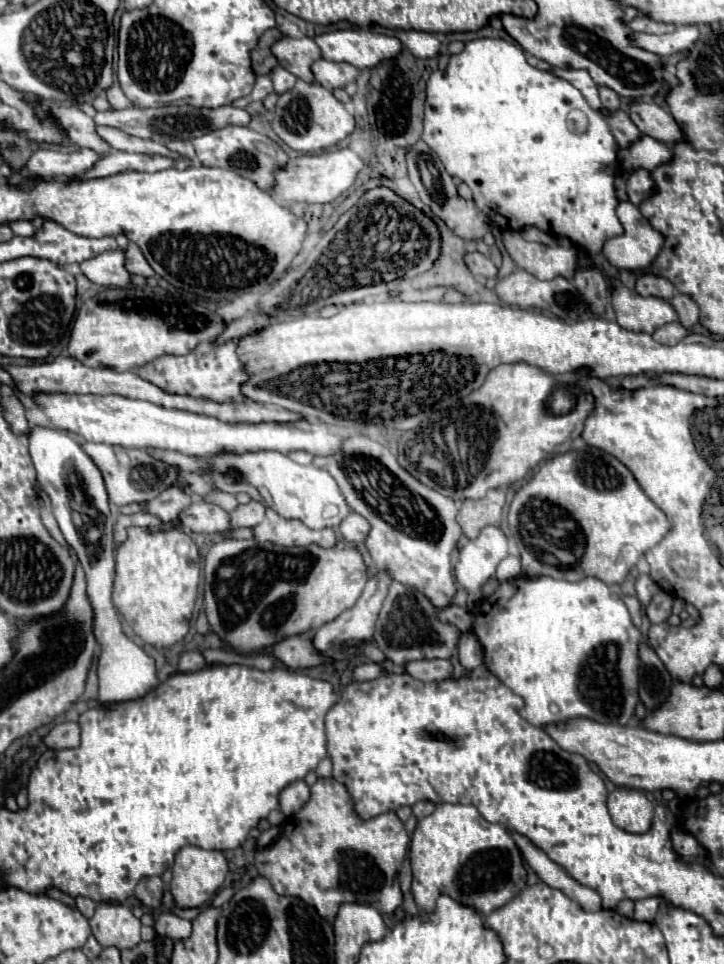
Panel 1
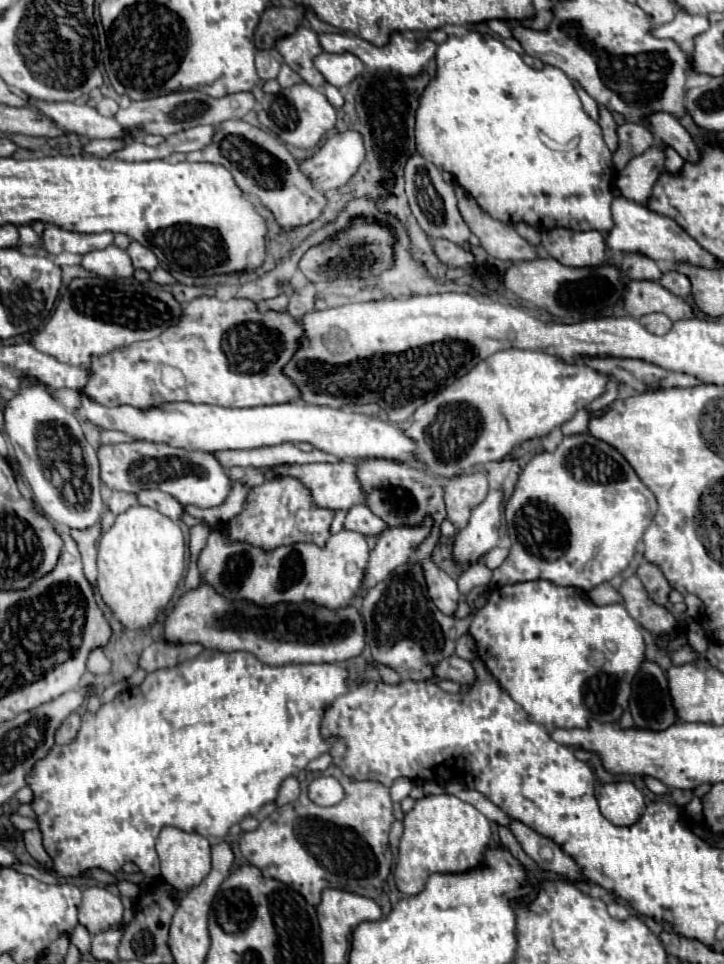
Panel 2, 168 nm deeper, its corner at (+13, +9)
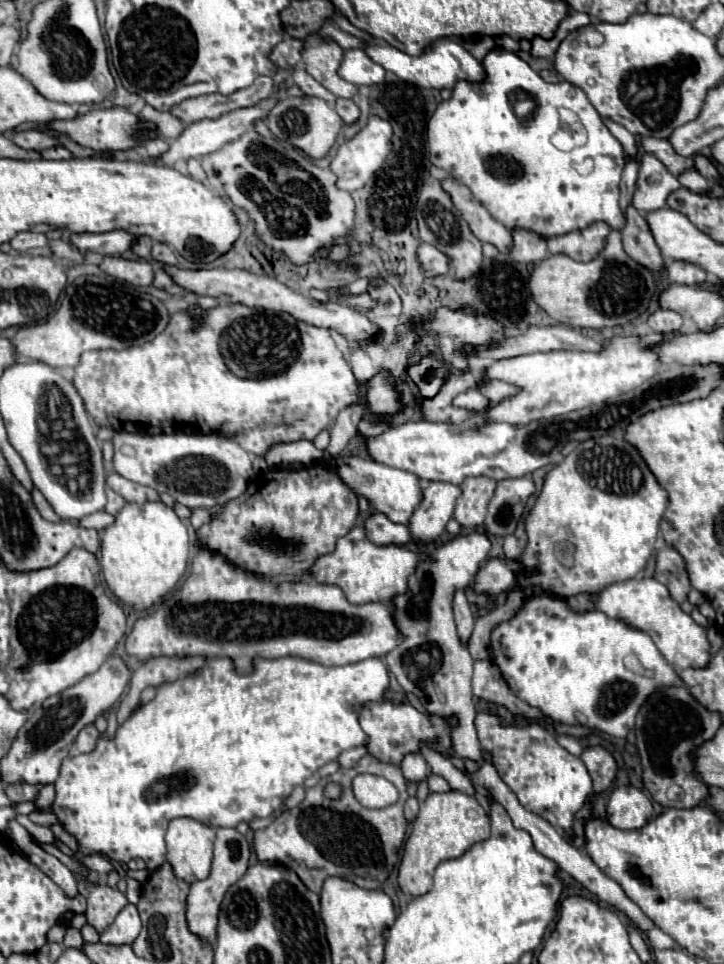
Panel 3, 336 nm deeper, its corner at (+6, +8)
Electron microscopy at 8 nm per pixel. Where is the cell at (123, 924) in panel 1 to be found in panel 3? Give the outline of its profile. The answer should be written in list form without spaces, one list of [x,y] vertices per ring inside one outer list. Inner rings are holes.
[[[95,884],[87,896],[87,924],[91,924],[99,934],[113,924],[115,916],[127,906],[125,894],[103,884]]]

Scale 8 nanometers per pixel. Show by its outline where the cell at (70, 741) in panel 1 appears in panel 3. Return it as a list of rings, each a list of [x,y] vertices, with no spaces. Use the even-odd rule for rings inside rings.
[[[93,724],[85,726],[85,728],[79,732],[77,740],[75,740],[75,750],[77,750],[77,752],[91,752],[91,750],[95,748],[97,738],[99,738],[99,732],[95,730],[95,726],[93,726]]]

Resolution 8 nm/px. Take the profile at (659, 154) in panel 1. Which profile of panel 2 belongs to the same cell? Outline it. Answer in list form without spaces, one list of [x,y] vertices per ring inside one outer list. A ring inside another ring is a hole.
[[[668,147],[668,151],[666,151],[666,171],[672,173],[672,175],[678,175],[682,171],[682,167],[684,167],[684,159],[672,147]]]

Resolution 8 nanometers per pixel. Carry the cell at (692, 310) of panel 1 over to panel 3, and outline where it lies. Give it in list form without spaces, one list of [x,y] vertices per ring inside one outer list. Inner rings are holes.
[[[671,262],[667,266],[667,276],[669,276],[669,282],[673,284],[687,284],[687,286],[695,286],[695,284],[703,284],[707,280],[707,274],[691,264],[691,262]]]

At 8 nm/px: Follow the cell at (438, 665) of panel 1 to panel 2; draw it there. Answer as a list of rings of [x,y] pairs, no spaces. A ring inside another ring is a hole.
[[[452,655],[452,657],[444,659],[442,663],[434,665],[434,673],[440,679],[450,679],[458,685],[470,685],[476,679],[476,671],[474,671],[472,663],[466,661],[466,659],[460,659],[456,655]]]

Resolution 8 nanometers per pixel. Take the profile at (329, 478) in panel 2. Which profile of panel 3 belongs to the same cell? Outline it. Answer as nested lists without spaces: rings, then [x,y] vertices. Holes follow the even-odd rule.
[[[347,456],[347,458],[337,460],[337,466],[333,466],[333,472],[349,486],[349,490],[353,490],[357,496],[367,498],[371,510],[383,512],[389,520],[399,522],[399,524],[409,522],[413,508],[421,502],[421,496],[423,496],[421,488],[417,486],[419,484],[417,476],[397,470],[397,468],[389,468],[385,464],[379,464],[367,458],[361,458],[361,456]]]

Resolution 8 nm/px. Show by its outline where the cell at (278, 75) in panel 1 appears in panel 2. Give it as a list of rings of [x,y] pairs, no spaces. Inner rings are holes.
[[[282,65],[280,73],[278,73],[278,83],[282,87],[292,87],[294,83],[302,83],[302,77],[296,71],[292,71],[288,65]]]

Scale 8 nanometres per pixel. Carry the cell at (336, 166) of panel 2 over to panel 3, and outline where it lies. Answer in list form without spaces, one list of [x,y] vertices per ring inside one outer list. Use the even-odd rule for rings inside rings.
[[[371,116],[367,126],[363,130],[359,130],[351,140],[343,142],[335,154],[335,158],[329,164],[329,170],[337,176],[337,188],[353,192],[357,188],[363,188],[365,182],[371,178],[373,172],[377,172],[381,168],[381,164],[385,162],[385,156],[391,150],[391,128],[387,120],[381,120],[377,116]]]

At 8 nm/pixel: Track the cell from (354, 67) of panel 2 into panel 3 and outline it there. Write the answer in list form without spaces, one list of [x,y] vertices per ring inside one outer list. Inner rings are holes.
[[[353,48],[345,50],[343,62],[339,66],[339,76],[355,86],[379,84],[385,78],[385,70],[373,60],[369,60],[369,56],[361,52],[361,48]]]

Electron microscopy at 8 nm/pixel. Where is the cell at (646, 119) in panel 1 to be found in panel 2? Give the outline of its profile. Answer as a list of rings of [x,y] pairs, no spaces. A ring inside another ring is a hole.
[[[656,113],[650,117],[650,131],[658,141],[664,141],[666,145],[674,147],[684,161],[698,163],[700,151],[678,119],[674,119],[668,113]]]

